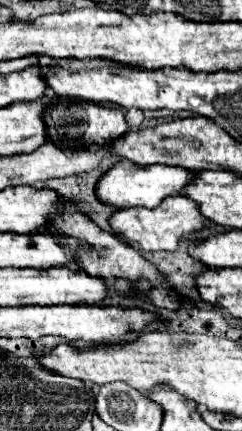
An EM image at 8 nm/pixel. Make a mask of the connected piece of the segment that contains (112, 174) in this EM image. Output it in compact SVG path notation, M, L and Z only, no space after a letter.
M120 160L98 180L94 194L100 202L114 208L130 208L130 206L156 208L162 198L178 194L186 186L186 182L190 182L190 178L194 178L194 174L186 172L186 168L162 166L162 164L152 164L150 168L142 168L130 160Z

